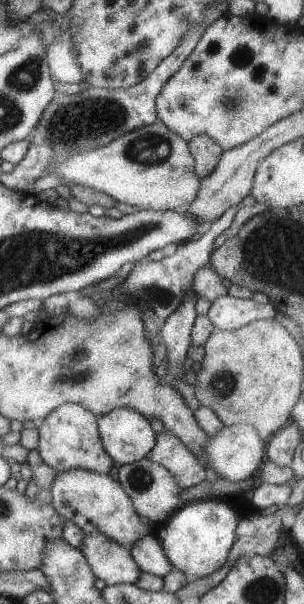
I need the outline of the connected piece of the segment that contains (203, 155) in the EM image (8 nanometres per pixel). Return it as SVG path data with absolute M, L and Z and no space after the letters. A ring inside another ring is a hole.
M206 135L195 136L188 143L195 159L195 173L200 179L211 176L222 159L223 147Z

